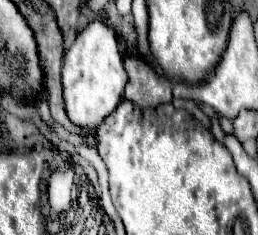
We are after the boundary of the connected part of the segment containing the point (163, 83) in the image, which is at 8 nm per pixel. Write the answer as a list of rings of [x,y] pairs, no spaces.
[[[124,56],[124,68],[128,72],[128,86],[124,98],[140,108],[156,108],[160,104],[172,104],[172,84],[142,62],[138,56]]]

